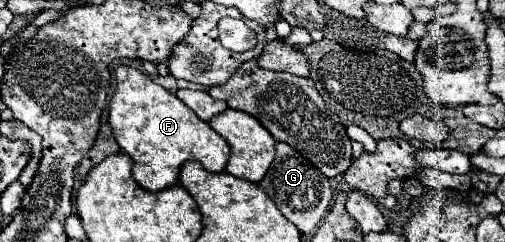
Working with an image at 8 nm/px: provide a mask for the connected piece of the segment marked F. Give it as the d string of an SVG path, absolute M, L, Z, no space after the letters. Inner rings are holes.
M118 66L116 82L118 82L116 92L108 106L108 122L112 126L112 134L114 134L116 142L120 144L120 148L134 160L132 178L142 188L146 188L150 192L158 192L158 190L164 190L164 188L176 184L180 166L188 160L198 160L210 172L224 170L224 166L228 162L228 154L230 154L226 140L220 134L216 134L208 122L194 118L194 114L190 114L190 108L182 106L182 102L178 102L178 98L174 98L174 94L170 90L158 86L146 74L142 74L140 70L132 68L132 66Z

